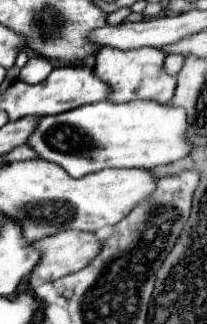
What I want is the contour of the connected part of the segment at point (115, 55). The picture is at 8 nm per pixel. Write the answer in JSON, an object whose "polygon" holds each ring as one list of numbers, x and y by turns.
{"polygon":[[104,47,96,55,94,75,110,87,106,101,128,103,128,101,138,101,138,99,152,99,156,103,168,105,174,95,176,79,162,71,164,59,166,59,166,55,154,47,140,47,140,49,126,49,126,51,114,49,114,47]]}

